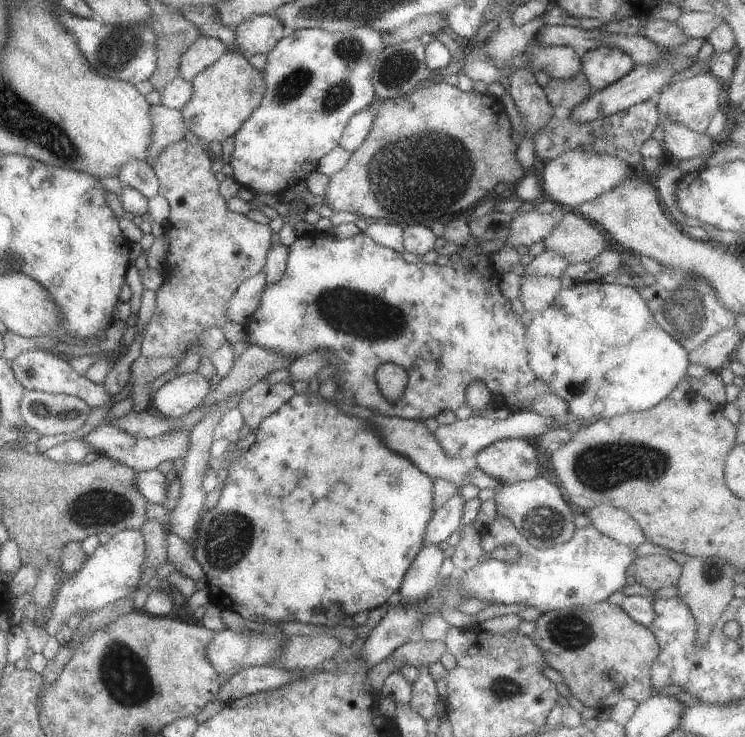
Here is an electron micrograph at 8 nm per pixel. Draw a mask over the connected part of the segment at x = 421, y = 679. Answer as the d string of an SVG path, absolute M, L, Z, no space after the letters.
M420 667L417 669L419 676L412 683L412 690L405 707L412 709L422 720L430 720L436 717L435 704L438 701L434 681L427 669Z

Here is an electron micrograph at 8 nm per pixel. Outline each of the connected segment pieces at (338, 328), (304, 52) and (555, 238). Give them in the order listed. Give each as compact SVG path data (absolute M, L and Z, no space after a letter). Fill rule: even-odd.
M310 231L302 236L296 237L295 241L287 248L288 254L286 257L286 266L283 277L272 284L266 284L261 292L257 309L251 314L245 325L245 334L249 338L250 344L257 347L272 351L274 354L283 357L301 357L312 351L323 351L326 353L326 358L329 364L337 366L337 385L341 396L351 394L351 400L356 406L360 406L370 411L380 411L381 415L389 417L398 417L417 423L424 423L428 417L436 418L439 413L445 411L455 411L460 406L465 404L465 388L475 382L481 380L483 384L487 384L489 392L491 392L489 406L499 409L505 407L510 411L522 411L529 409L529 404L532 404L534 399L541 394L549 393L549 388L545 388L545 384L534 376L526 362L524 326L521 322L520 313L513 311L510 308L510 302L503 297L499 291L500 274L491 268L490 260L485 254L475 252L477 239L460 245L459 260L457 262L447 262L443 266L438 266L435 263L424 264L418 260L409 264L401 258L399 252L388 247L380 246L368 238L363 232L345 238L336 240L330 233L316 233ZM384 363L392 363L400 368L403 368L406 373L407 385L402 391L402 396L395 403L389 403L379 393L378 387L375 385L374 373L375 370Z
M361 26L349 31L325 31L320 28L298 29L290 33L288 36L281 38L266 54L265 64L261 70L261 80L263 80L263 97L259 106L249 114L249 117L241 124L241 127L233 134L233 152L229 160L229 165L233 169L232 178L237 182L246 195L273 195L283 194L299 181L305 181L311 172L315 171L321 156L330 152L333 148L338 147L338 141L344 130L345 124L349 118L362 108L365 108L376 102L374 97L373 86L371 85L371 76L373 73L373 64L377 60L379 52L384 48L381 42L381 34L379 31L373 31L365 26Z
M567 209L559 224L543 238L544 248L563 256L567 264L589 263L608 249L603 234L591 224Z

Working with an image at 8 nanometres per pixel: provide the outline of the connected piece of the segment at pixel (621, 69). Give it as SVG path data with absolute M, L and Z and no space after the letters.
M613 46L591 48L581 56L581 60L581 72L589 87L595 91L617 82L635 66L625 52Z

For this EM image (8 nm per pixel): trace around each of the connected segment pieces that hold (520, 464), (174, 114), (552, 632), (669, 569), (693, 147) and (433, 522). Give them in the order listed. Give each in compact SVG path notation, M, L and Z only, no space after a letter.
M502 439L481 448L473 464L502 485L532 480L537 477L537 450L534 444L522 439Z
M149 106L149 117L152 130L150 144L146 147L146 161L151 164L165 146L182 140L187 128L181 119L179 109Z
M605 600L586 608L572 607L546 611L535 620L535 624L535 630L529 635L533 640L533 646L541 650L545 666L559 672L563 685L583 706L601 711L619 700L632 699L641 703L654 694L649 684L649 668L659 652L659 646L647 627L633 622L619 606L609 604Z
M659 554L635 557L631 566L635 583L649 591L675 585L681 571L679 564L671 557Z
M659 114L655 126L656 124L663 127L661 128L663 130L662 146L665 155L676 163L711 152L717 145L717 141L706 134L695 133L683 124L675 124L673 120L667 120L663 114Z
M457 492L447 500L440 508L432 513L425 532L423 532L423 546L445 545L447 538L461 526L463 498Z

